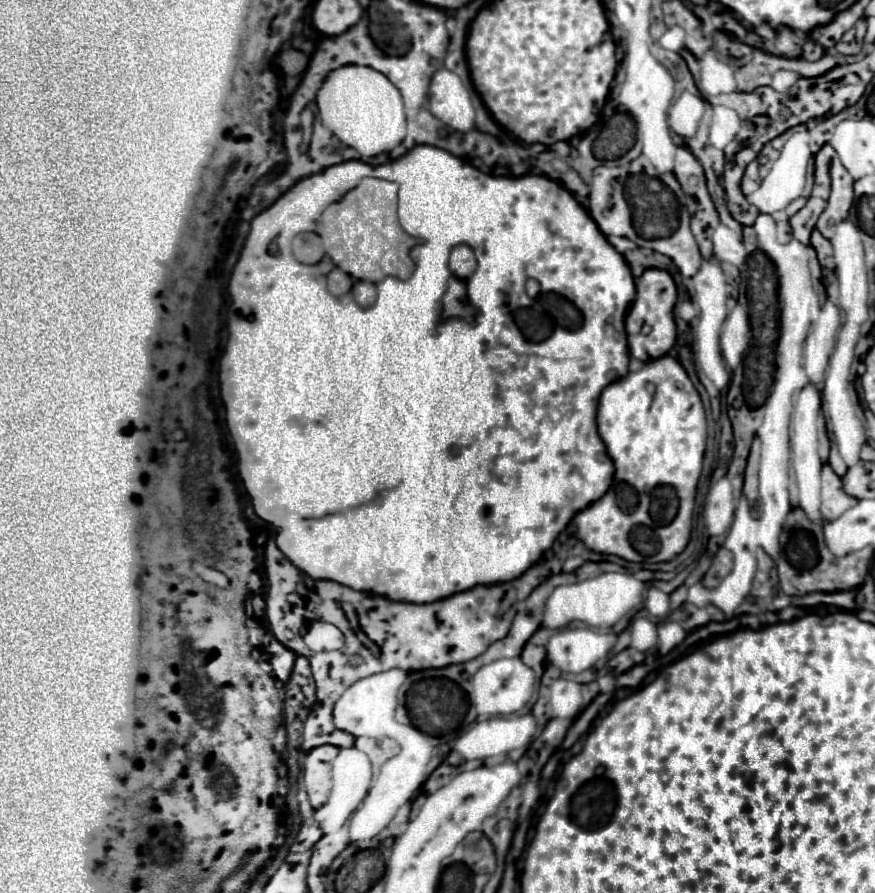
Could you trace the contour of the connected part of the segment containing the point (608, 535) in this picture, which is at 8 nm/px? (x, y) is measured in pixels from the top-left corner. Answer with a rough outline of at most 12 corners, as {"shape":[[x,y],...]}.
{"shape":[[613,491],[573,519],[595,553],[641,563]]}

